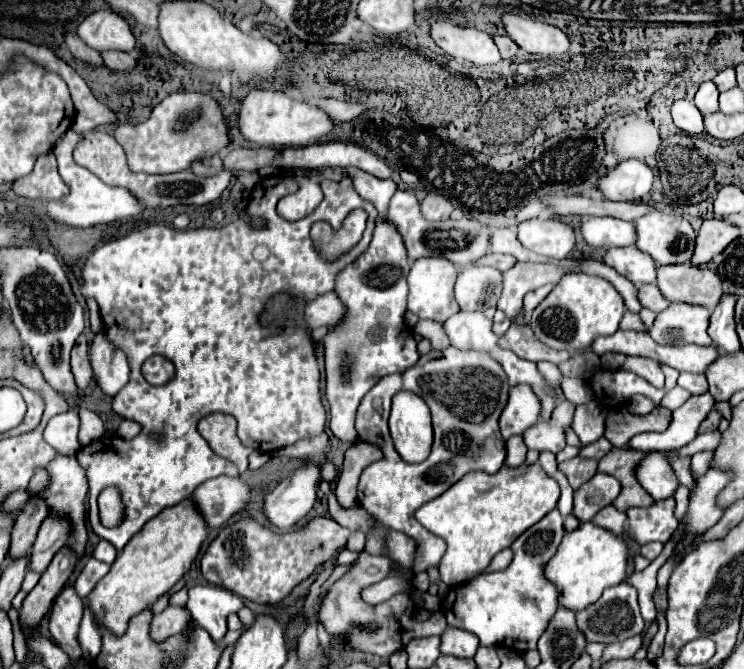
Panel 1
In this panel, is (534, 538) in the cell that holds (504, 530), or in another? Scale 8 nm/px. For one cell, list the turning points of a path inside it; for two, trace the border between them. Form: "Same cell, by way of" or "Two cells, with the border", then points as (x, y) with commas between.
Two cells, with the border (510, 547), (522, 532), (529, 530), (534, 524), (541, 522), (544, 516), (547, 516), (552, 510), (557, 509)

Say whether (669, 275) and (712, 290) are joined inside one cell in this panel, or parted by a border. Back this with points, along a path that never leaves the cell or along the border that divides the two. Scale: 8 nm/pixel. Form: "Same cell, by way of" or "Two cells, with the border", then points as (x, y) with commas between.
Same cell, by way of (691, 283)

